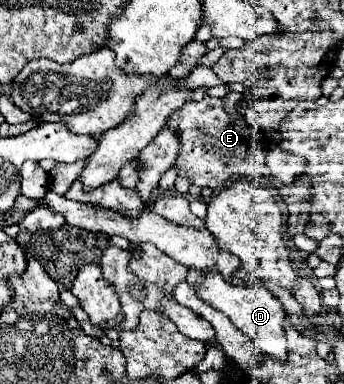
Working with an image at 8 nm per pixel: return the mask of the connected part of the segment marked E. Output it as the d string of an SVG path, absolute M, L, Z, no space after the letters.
M216 99L216 103L190 103L190 119L168 119L168 127L180 135L180 153L176 159L178 173L188 175L192 183L222 189L230 185L230 181L242 177L264 175L270 179L264 165L268 145L262 133L254 133L254 127L248 125L240 111L228 115L222 99Z

